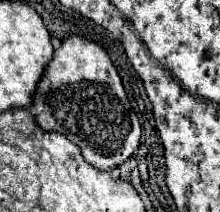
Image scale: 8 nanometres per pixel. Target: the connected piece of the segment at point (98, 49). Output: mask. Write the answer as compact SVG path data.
M65 36L53 52L51 64L45 66L35 88L31 112L41 130L63 132L83 150L83 158L99 170L119 166L139 148L141 124L131 110L117 70L107 50L83 36Z

